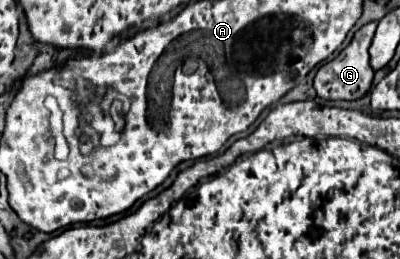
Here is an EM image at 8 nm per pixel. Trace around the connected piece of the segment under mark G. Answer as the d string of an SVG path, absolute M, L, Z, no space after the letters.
M378 22L364 24L354 34L352 42L342 52L338 52L338 56L334 60L330 60L328 64L322 64L318 68L318 72L314 76L314 88L316 88L316 92L318 92L320 98L324 98L324 100L356 100L356 98L360 98L370 88L374 70L370 66L368 48L370 48L370 42L372 42L376 26L378 26Z

